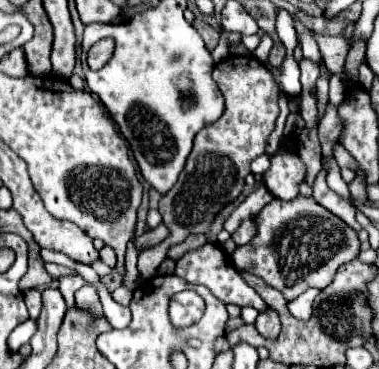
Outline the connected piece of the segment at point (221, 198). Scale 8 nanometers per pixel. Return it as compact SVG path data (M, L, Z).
M242 57L242 65L240 59L230 61L228 65L228 59L224 59L216 65L212 77L226 99L226 111L216 123L204 127L196 135L194 149L184 165L184 171L180 173L176 185L160 199L158 209L170 229L170 237L138 255L138 273L142 279L152 279L156 275L156 269L166 259L170 245L182 243L192 233L206 233L214 215L242 193L244 177L250 173L250 163L266 151L266 139L280 113L278 87L270 71L260 61Z

